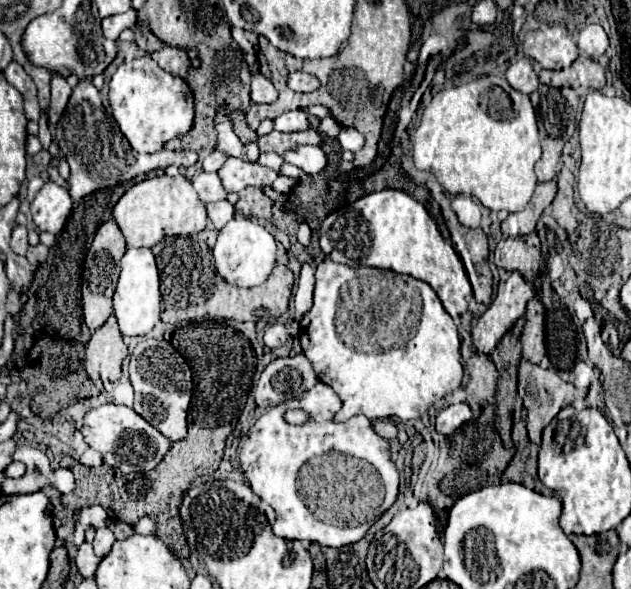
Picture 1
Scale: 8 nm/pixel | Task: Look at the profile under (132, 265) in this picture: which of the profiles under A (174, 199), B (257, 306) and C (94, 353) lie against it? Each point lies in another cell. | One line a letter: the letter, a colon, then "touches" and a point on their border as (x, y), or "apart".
A: touches (139, 247)
B: touches (159, 280)
C: touches (118, 324)

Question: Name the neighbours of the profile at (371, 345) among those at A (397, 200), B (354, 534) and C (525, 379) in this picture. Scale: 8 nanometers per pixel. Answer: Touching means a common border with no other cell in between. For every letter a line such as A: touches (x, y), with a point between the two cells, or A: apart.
A: touches (403, 274)
B: touches (340, 406)
C: apart

